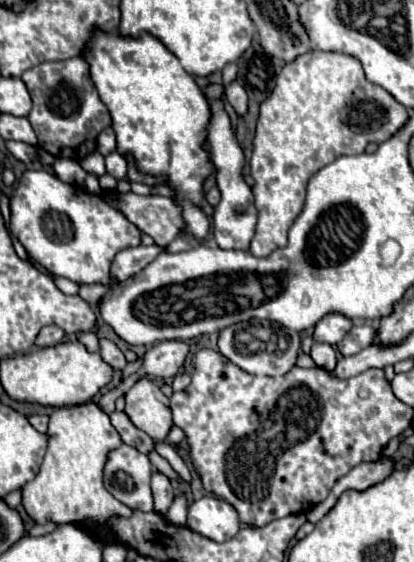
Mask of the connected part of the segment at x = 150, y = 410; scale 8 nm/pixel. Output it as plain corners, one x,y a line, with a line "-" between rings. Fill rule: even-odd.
138,379
126,393
126,415
156,441
164,441
172,427
170,399
152,379

